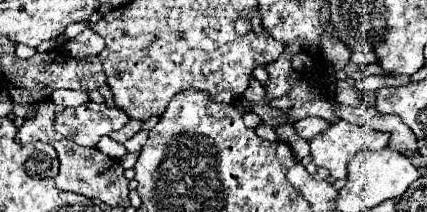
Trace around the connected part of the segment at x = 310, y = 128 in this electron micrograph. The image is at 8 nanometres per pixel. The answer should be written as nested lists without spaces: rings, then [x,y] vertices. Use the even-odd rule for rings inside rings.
[[[306,117],[306,119],[300,119],[300,121],[296,121],[292,127],[294,127],[294,131],[296,131],[296,133],[298,133],[302,139],[310,141],[314,135],[318,135],[318,133],[326,131],[326,127],[330,127],[330,123],[326,123],[324,119]]]

